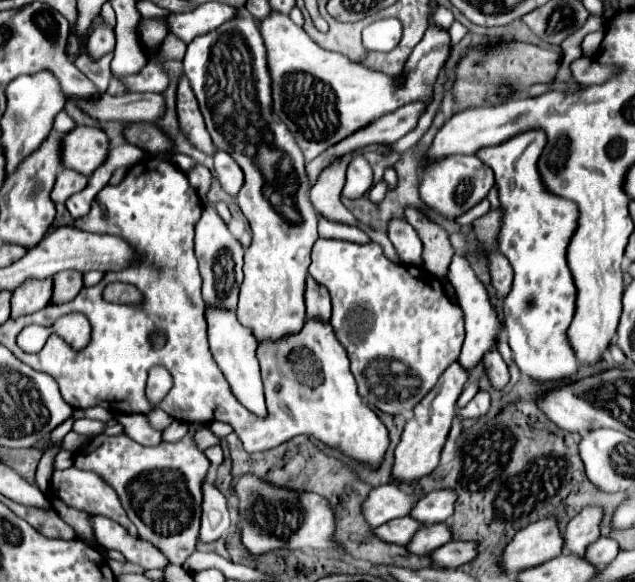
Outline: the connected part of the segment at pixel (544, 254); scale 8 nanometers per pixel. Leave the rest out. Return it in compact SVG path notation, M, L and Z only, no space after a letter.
M526 130L502 144L486 146L476 152L476 156L494 170L496 186L500 192L500 204L506 212L498 242L500 242L500 252L510 260L510 266L514 270L514 284L508 298L504 300L504 322L508 332L508 344L514 352L514 362L520 368L520 372L540 384L562 382L566 378L576 376L578 372L578 360L566 340L566 330L574 316L574 300L576 300L576 286L566 264L566 248L572 232L576 230L578 210L574 202L558 198L544 190L536 170L536 162L542 154L544 144L546 144L544 130Z

